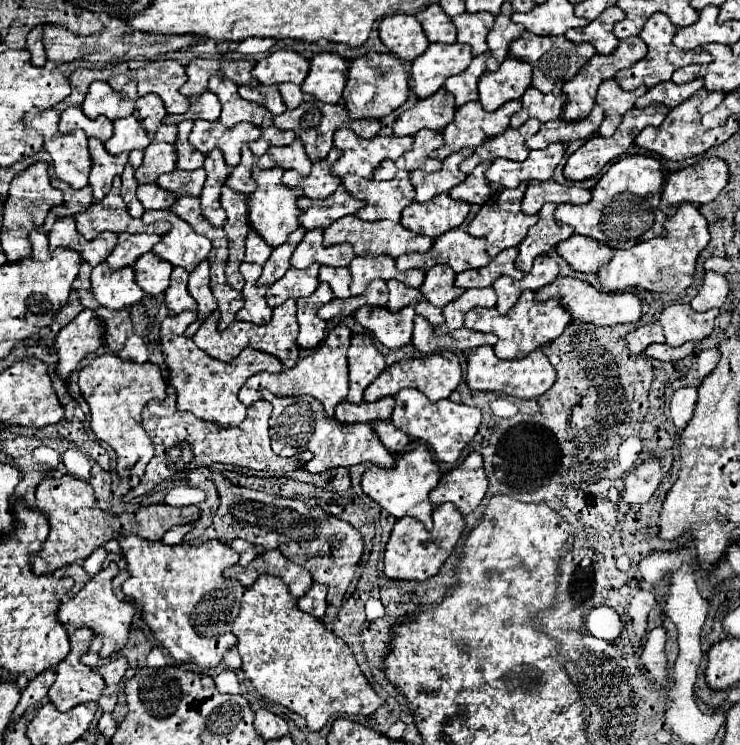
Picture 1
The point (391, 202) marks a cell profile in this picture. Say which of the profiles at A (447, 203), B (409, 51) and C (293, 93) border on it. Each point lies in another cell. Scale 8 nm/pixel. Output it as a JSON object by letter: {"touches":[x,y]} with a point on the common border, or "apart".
{"A":{"touches":[404,208]},"B":"apart","C":"apart"}

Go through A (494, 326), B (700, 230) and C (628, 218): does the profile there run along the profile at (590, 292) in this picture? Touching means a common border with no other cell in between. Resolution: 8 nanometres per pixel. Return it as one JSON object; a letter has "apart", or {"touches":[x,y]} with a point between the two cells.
{"A":{"touches":[557,298]},"B":{"touches":[612,291]},"C":"apart"}

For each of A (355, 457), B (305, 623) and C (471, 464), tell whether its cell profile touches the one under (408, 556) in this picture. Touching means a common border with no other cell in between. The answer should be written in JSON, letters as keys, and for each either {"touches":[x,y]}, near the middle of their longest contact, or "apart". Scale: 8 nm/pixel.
{"A":"apart","B":"apart","C":{"touches":[452,504]}}

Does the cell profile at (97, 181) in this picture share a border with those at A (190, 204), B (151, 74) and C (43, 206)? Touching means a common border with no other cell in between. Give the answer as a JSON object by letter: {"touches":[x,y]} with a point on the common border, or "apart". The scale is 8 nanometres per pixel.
{"A":"apart","B":"apart","C":"apart"}

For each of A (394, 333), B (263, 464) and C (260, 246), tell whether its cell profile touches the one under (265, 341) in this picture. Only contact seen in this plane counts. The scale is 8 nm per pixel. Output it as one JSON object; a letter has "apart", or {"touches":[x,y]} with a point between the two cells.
{"A":"apart","B":"apart","C":"apart"}

